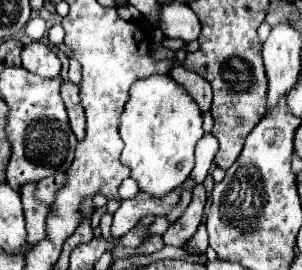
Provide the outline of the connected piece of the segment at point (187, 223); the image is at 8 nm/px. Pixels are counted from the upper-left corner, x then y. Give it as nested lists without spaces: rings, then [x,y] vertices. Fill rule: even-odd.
[[[196,184],[192,190],[192,202],[188,204],[188,208],[184,210],[184,216],[180,216],[174,224],[170,224],[170,228],[162,234],[164,244],[170,246],[182,246],[198,228],[198,224],[202,222],[202,210],[206,204],[206,192],[202,184]]]

